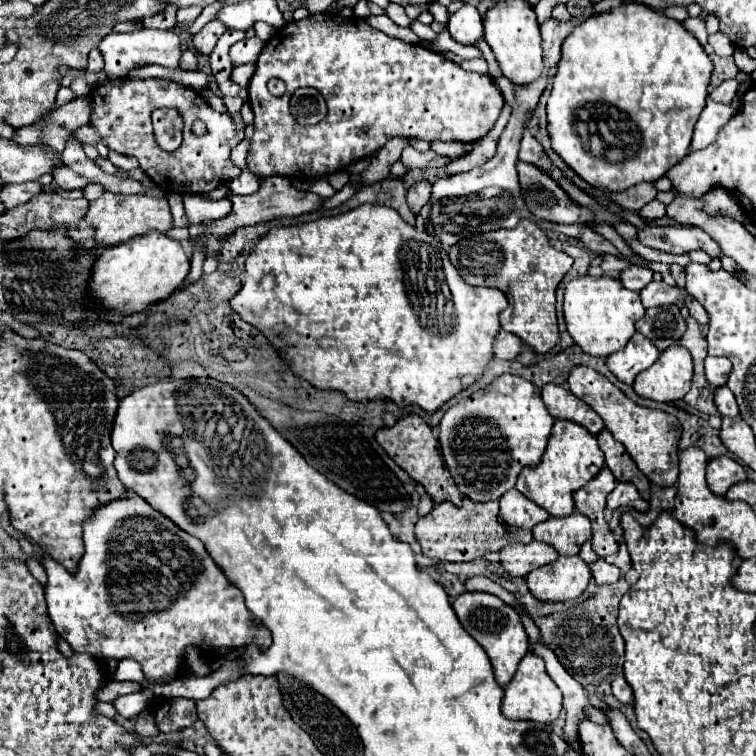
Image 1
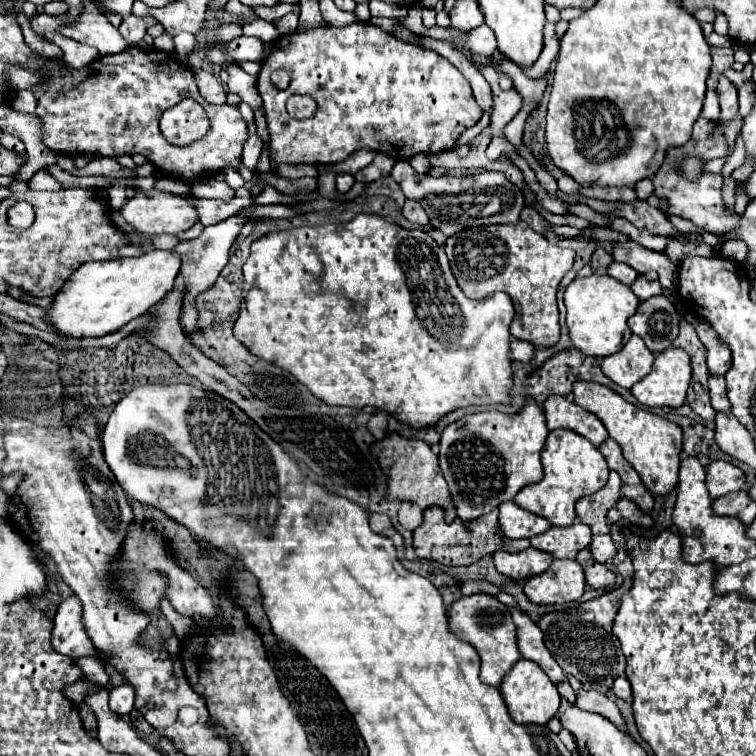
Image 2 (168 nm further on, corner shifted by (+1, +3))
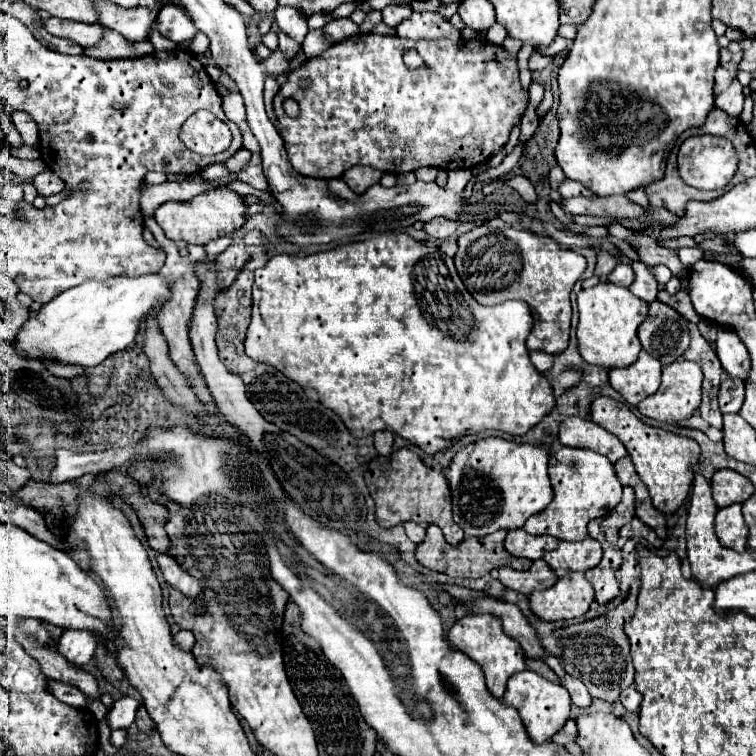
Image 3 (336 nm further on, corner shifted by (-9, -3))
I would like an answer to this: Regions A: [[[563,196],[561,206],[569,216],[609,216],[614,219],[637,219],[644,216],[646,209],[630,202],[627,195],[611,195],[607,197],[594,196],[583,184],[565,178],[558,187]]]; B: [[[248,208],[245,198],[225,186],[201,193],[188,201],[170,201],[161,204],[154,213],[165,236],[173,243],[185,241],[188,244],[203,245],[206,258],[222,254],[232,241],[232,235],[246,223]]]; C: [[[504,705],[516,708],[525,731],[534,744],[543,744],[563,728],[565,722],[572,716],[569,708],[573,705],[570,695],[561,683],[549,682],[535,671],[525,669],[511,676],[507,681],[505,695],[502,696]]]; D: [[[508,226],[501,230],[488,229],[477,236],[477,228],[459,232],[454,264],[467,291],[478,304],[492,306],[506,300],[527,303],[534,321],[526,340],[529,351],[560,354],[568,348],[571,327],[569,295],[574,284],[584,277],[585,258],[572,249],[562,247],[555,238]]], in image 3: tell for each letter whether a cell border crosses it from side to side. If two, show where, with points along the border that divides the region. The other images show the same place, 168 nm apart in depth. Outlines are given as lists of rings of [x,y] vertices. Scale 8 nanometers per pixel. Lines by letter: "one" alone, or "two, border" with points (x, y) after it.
A: two, border (593, 196), (575, 195), (563, 198)
B: two, border (231, 235), (227, 234), (216, 237), (203, 245)
C: one
D: one

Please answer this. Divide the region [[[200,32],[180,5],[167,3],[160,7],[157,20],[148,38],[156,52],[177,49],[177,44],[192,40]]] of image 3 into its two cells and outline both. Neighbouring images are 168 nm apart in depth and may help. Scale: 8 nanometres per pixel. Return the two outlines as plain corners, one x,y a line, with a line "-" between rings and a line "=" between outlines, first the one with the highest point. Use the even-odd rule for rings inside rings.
167,3
160,7
153,30
169,41
182,43
185,40
195,38
200,30
195,28
191,18
180,5
=
154,30
150,31
150,37
148,38
150,44
153,45
153,49
156,52
159,51
170,51
177,49
177,43
169,41
168,39
165,39
165,37
161,36
159,32
156,32

